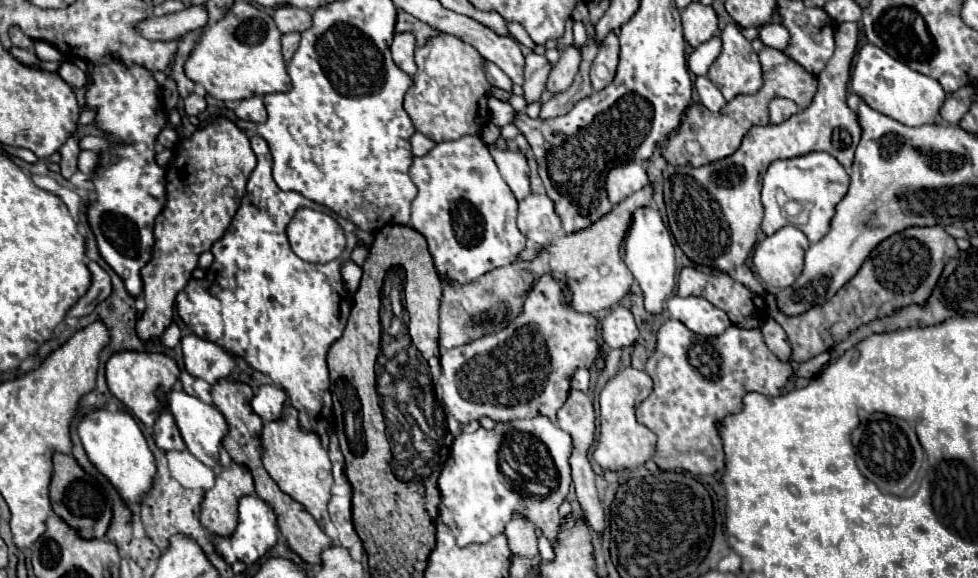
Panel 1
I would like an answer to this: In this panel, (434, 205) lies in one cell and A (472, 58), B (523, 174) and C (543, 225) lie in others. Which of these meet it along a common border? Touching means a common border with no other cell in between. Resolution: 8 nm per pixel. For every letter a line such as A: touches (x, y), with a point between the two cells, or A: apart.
A: touches (459, 138)
B: touches (501, 174)
C: touches (517, 224)

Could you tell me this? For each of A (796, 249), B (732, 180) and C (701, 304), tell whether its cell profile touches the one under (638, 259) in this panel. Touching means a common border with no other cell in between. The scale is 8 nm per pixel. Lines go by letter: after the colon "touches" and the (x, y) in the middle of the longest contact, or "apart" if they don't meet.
A: apart
B: touches (671, 233)
C: touches (667, 298)

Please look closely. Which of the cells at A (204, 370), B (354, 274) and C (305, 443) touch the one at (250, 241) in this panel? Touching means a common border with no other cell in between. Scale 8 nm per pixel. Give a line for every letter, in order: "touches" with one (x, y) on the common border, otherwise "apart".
A: touches (211, 341)
B: touches (343, 278)
C: touches (308, 431)

